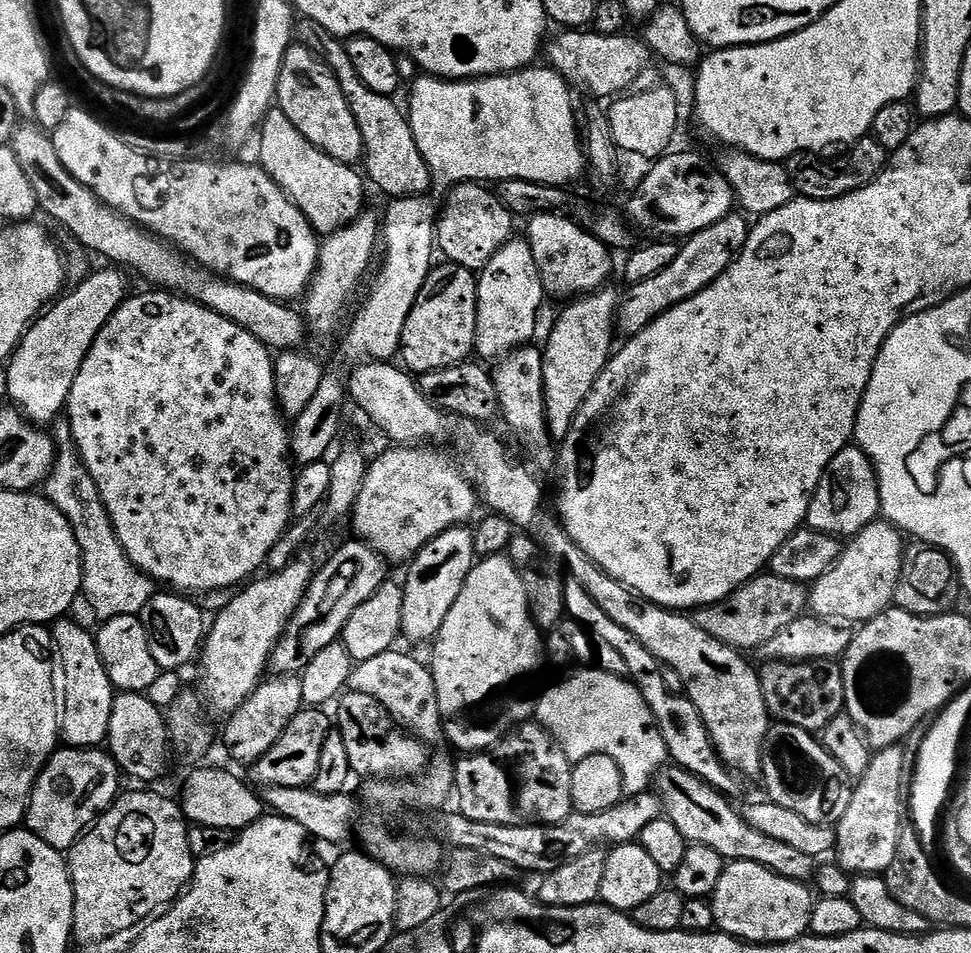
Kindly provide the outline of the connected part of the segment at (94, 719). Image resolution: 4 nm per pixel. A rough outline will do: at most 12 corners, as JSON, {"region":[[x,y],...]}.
{"region":[[51,625],[60,738],[108,739],[116,692],[95,635]]}

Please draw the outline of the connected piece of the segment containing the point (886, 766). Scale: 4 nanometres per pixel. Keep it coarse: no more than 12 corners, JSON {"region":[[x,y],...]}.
{"region":[[900,744],[873,751],[834,825],[834,860],[884,874],[906,808]]}

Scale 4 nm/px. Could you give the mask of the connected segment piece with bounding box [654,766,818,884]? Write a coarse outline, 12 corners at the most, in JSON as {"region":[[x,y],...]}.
{"region":[[685,768],[654,781],[663,815],[728,862],[799,884],[815,857],[758,834],[729,797]]}

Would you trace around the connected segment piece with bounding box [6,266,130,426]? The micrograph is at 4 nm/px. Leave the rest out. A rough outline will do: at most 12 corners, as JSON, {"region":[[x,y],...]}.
{"region":[[89,271],[20,337],[11,407],[37,426],[65,411],[94,338],[129,295]]}

